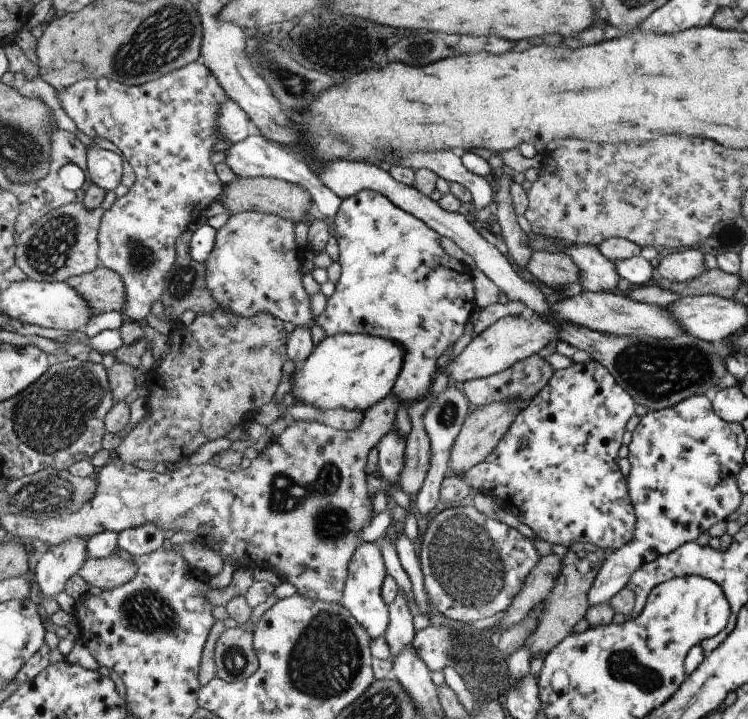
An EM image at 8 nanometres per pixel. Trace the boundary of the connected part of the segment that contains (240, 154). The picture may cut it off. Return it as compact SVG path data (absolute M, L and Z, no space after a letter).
M259 133L251 135L244 141L224 147L227 150L225 162L237 177L271 177L289 181L303 187L303 190L311 194L314 199L315 211L319 215L333 218L339 212L344 200L333 189L330 189L293 150L289 150L282 144L269 140Z

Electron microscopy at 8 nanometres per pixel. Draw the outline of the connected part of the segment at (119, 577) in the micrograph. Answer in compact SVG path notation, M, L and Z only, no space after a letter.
M117 553L100 559L87 559L78 572L95 591L106 591L123 586L137 574L137 563Z

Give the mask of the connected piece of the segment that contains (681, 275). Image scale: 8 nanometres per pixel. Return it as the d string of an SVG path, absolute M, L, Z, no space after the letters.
M679 249L659 257L656 267L661 277L671 282L682 283L698 277L704 270L703 254L697 249Z

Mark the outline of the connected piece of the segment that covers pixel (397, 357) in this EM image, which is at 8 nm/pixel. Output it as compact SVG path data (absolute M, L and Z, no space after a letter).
M339 333L326 336L307 357L300 370L296 370L289 379L292 389L289 391L300 405L310 404L321 411L347 409L348 411L367 412L378 402L392 394L399 375L402 372L406 348L395 341L374 337L365 333Z

